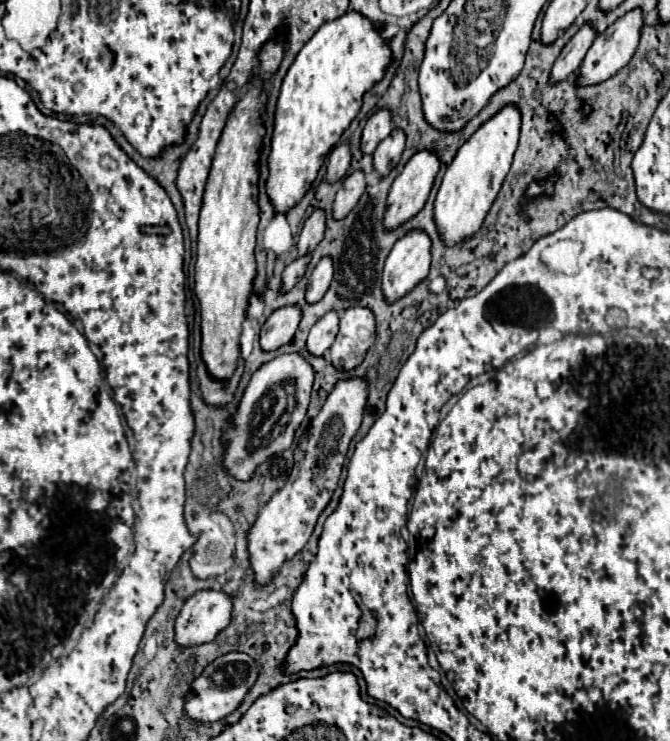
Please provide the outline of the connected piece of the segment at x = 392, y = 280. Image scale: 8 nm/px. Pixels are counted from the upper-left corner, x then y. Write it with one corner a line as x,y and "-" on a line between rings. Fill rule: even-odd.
420,228
410,230
394,244
386,258
382,276
382,292
388,302
408,294
418,282
422,282
422,278
428,276
430,248
432,240

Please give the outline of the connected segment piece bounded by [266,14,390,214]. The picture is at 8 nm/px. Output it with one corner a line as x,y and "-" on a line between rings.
344,14
332,20
330,24
322,24
318,32
298,52
280,86
280,96
274,112
274,132
268,154
266,196
270,198
276,214
288,214
288,210
294,208
310,190
312,182
318,176
318,170
324,164
324,158
336,146
342,132
356,118
362,106
362,94
384,76
388,62
390,48
380,38
380,30
374,30
374,24
368,18
362,18
360,14

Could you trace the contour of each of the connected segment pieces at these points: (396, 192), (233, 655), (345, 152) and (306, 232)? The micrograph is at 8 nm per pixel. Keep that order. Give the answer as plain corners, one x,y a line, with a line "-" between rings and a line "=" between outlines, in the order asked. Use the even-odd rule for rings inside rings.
434,148
418,150
396,176
390,194
384,226
400,226
418,214
430,196
434,178
440,170
440,156
=
228,652
228,654
218,656
214,662
210,662
204,668
202,676
198,676
192,682
194,698
190,698
190,696
186,698
186,706
184,706
186,714
198,722
216,722
216,720
228,716
242,704
244,696
256,682
258,674
260,674
260,666
246,652
=
340,144
330,152
328,158
328,182
338,182
346,176
348,168
350,168
350,160
352,160
352,152
348,144
=
318,208
310,214
310,218
302,226
298,238
298,256
312,252
318,246
318,242
324,238
324,230
326,230
326,212

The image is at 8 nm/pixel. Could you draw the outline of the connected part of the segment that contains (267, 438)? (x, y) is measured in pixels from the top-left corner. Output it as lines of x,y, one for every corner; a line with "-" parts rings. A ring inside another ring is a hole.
298,352
292,354
280,354
274,360
262,364
250,378
244,396
238,404
238,412
234,416
234,424
230,426
226,440
228,440
228,448
226,448
226,456
224,456
224,464
228,468
228,472
238,478
238,480
248,480
254,474
254,468
264,462
268,456
284,452
292,440
294,440
294,432
300,426
300,422
306,416
308,410
308,402
310,402
310,392
312,392
312,382
314,382
314,368
312,364

